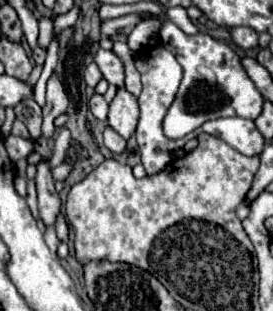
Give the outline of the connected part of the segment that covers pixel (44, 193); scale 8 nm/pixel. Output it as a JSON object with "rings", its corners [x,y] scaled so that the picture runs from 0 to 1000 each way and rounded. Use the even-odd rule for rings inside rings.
{"rings":[[[172,511],[136,531],[128,595],[136,595],[136,640],[143,640],[143,698],[158,704],[165,723],[194,723],[223,672],[223,640],[216,621],[201,614],[187,531]]]}

